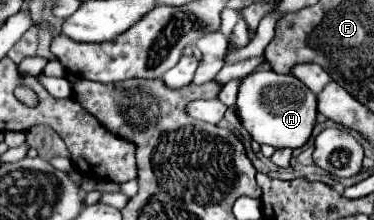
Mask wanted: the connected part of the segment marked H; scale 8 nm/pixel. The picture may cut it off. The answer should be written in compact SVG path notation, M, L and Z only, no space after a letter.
M274 71L250 73L242 79L236 113L244 127L250 131L252 139L258 143L268 143L272 147L302 147L316 125L316 95L294 75L280 75Z

